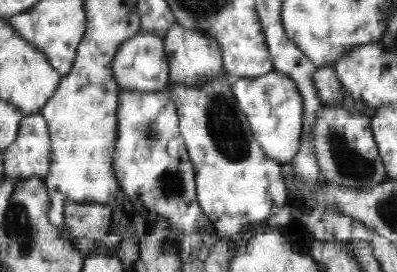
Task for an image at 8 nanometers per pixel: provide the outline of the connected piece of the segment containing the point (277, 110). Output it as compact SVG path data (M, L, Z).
M272 71L253 79L235 78L231 91L246 113L255 140L259 142L267 156L282 164L290 162L292 156L295 156L299 150L301 134L303 134L303 97L295 82L283 73Z

